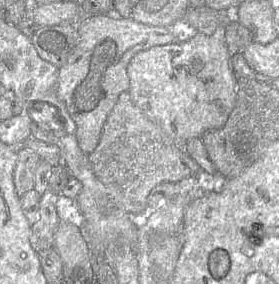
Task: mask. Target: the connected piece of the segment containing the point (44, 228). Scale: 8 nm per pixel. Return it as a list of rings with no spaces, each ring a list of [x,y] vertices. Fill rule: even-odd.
[[[47,189],[39,202],[38,220],[31,226],[30,244],[35,252],[53,246],[54,234],[60,222],[56,212],[58,195]]]

